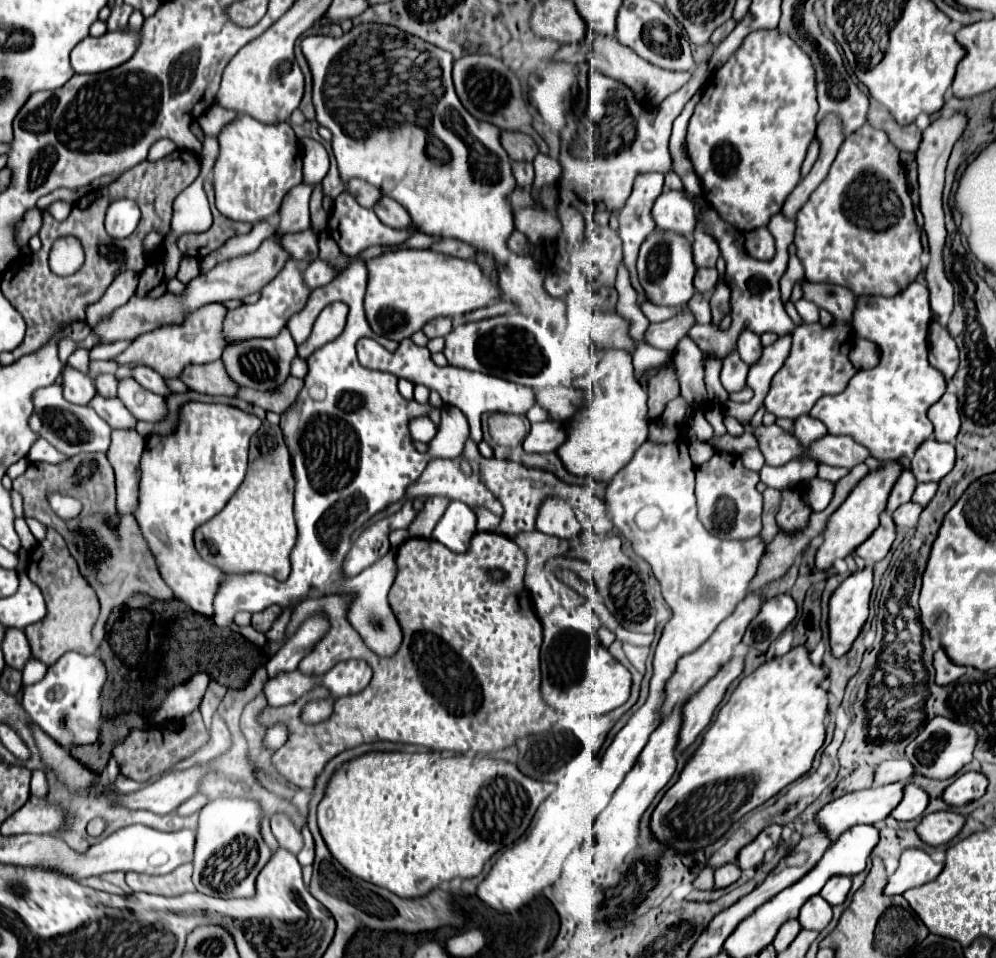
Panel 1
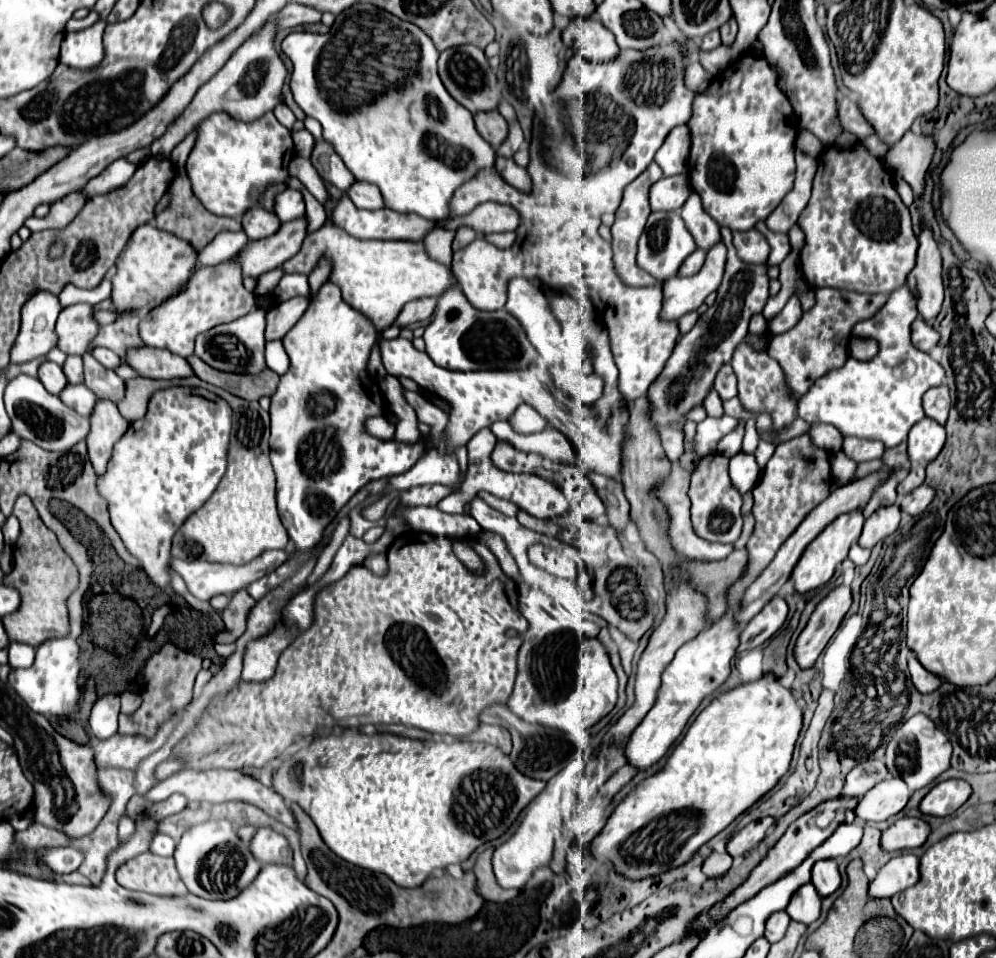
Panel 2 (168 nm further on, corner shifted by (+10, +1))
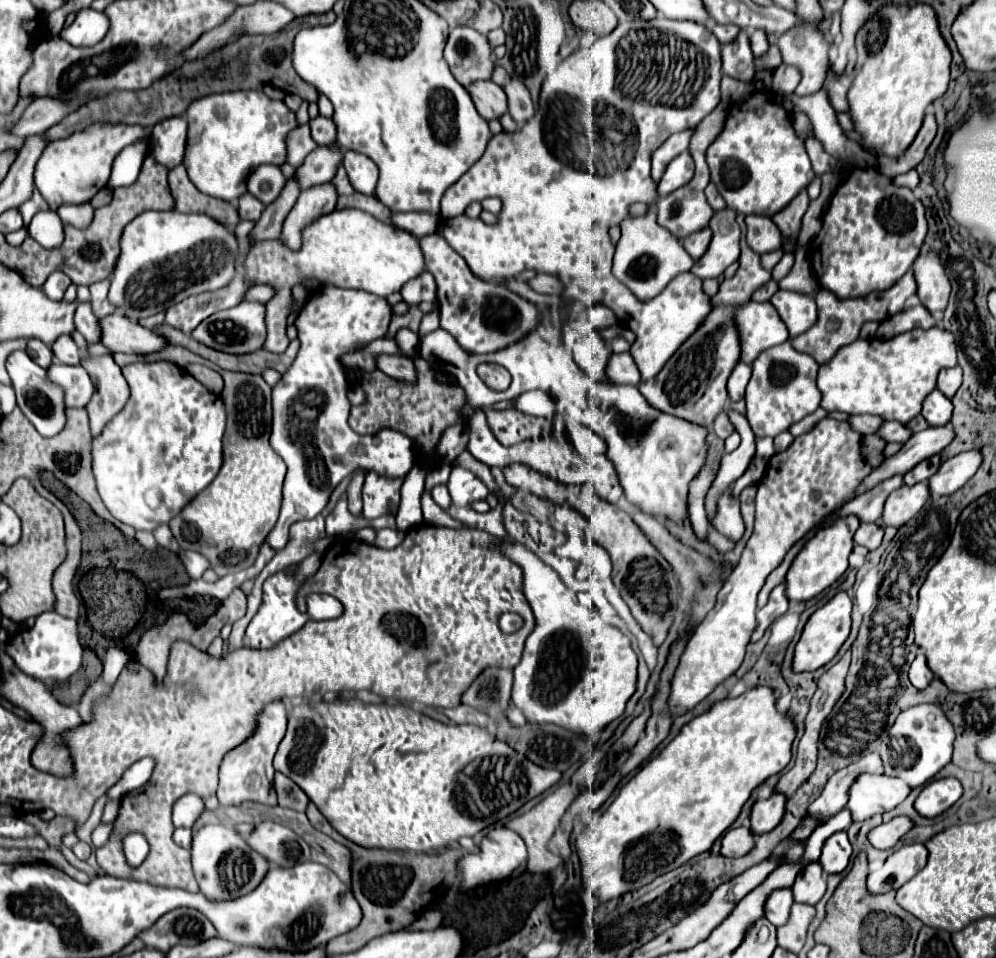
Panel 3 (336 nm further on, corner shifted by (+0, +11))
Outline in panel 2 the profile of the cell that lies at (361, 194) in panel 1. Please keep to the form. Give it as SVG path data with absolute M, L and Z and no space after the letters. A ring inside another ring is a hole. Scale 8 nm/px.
M317 141L313 145L313 151L311 151L311 163L313 167L317 169L317 173L333 183L337 189L341 191L347 191L351 185L353 185L353 175L347 171L345 163L341 161L341 157L333 151L333 147L329 147L329 143L325 141Z

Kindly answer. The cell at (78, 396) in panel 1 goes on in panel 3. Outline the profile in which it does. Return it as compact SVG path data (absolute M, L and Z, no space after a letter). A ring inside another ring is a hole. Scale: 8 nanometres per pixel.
M31 339L31 341L29 341L27 353L29 353L29 357L31 357L37 365L41 365L43 369L49 369L49 367L53 365L53 351L51 351L51 347L45 345L45 343L39 341L39 339Z

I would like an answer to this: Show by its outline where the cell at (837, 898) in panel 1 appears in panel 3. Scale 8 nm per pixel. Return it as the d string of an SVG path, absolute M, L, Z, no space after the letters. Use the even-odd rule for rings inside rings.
M835 833L827 839L823 845L823 853L819 859L819 865L825 873L843 873L849 867L851 859L851 843L847 839L847 833Z

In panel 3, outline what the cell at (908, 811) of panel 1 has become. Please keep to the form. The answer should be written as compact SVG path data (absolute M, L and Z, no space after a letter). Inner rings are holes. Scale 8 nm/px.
M865 775L855 781L849 797L849 809L853 821L865 821L877 813L885 813L895 809L905 797L911 793L911 787L899 779L889 775Z

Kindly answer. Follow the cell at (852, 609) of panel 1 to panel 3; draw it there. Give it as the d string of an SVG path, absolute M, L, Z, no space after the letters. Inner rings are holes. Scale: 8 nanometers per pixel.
M841 591L827 605L823 605L809 617L809 621L801 633L801 639L795 645L793 671L799 671L799 673L815 671L815 669L823 667L825 663L829 663L835 657L835 653L839 651L839 647L843 645L843 641L849 637L849 629L851 629L851 599L845 591Z

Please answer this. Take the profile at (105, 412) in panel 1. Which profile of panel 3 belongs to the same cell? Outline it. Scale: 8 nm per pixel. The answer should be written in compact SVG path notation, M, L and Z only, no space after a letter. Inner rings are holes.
M53 365L47 375L51 375L51 381L65 389L67 407L85 407L95 393L95 385L81 365Z

